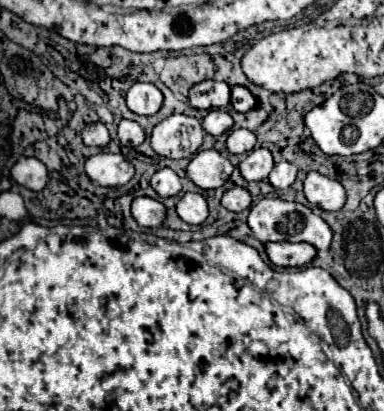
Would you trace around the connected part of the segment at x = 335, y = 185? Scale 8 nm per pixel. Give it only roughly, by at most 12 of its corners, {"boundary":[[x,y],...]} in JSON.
{"boundary":[[316,171],[306,175],[304,195],[324,211],[346,203],[344,187]]}

